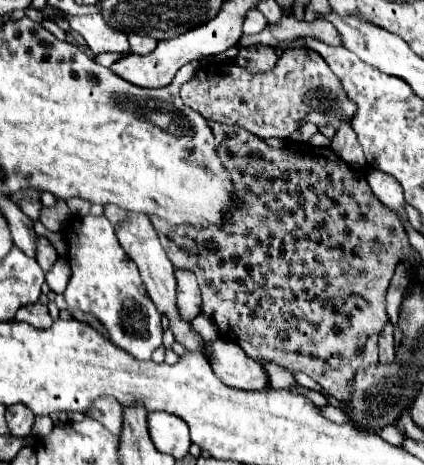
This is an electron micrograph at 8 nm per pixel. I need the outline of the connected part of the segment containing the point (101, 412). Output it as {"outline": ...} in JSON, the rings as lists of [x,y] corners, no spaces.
{"outline":[[[101,397],[99,401],[95,401],[95,409],[91,409],[91,413],[85,413],[85,415],[95,417],[113,435],[119,435],[121,433],[121,421],[123,421],[121,405],[117,401],[111,401],[111,397]]]}

